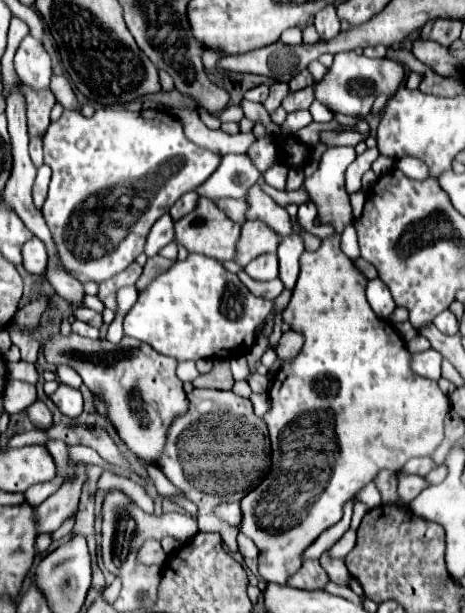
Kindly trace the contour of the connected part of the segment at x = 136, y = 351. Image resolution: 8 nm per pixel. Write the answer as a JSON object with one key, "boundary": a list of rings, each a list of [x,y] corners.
{"boundary":[[[55,335],[45,345],[45,359],[55,365],[73,367],[91,393],[101,395],[109,407],[109,417],[125,445],[141,459],[155,463],[165,445],[165,433],[173,417],[185,413],[187,397],[183,383],[175,375],[177,361],[157,353],[151,345],[133,337],[123,337],[121,343],[91,341],[85,337]]]}

